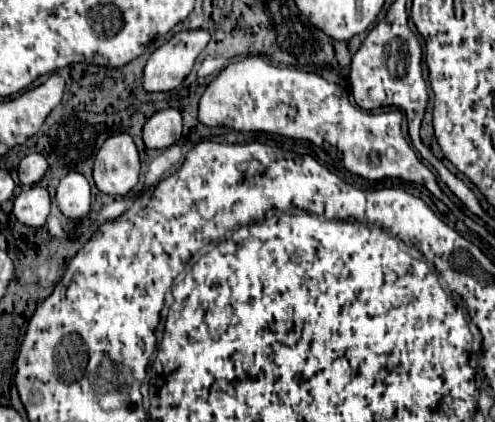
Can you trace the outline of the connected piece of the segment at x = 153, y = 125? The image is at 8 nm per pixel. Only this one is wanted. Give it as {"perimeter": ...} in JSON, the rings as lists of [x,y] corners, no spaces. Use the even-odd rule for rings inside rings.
{"perimeter":[[[165,108],[153,114],[143,126],[143,142],[147,148],[167,148],[181,138],[181,114]]]}

